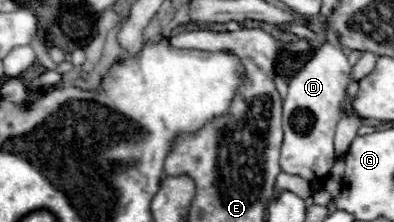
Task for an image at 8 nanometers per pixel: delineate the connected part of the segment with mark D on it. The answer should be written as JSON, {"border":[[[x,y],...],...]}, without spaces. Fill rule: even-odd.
{"border":[[[326,41],[316,53],[314,57],[292,77],[290,85],[288,85],[288,95],[284,99],[284,113],[282,113],[282,127],[284,127],[284,143],[282,143],[282,151],[280,151],[280,169],[290,173],[290,175],[298,175],[302,179],[306,179],[310,185],[320,185],[326,175],[330,173],[336,155],[334,155],[334,129],[336,123],[342,119],[344,115],[344,101],[346,101],[346,87],[352,81],[352,65],[348,63],[346,55],[338,49],[336,43]]]}

